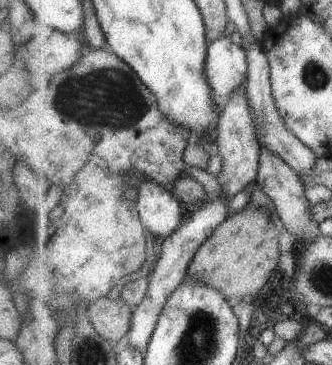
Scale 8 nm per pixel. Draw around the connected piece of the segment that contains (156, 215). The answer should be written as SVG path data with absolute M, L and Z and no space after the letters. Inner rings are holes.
M144 179L139 185L136 201L145 231L155 239L168 239L180 229L183 210L171 188Z

